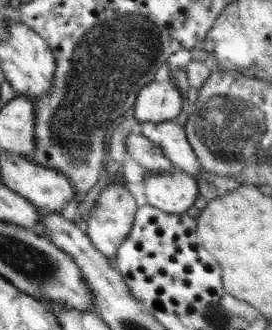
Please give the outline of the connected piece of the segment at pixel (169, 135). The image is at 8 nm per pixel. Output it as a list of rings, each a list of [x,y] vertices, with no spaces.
[[[175,120],[158,124],[140,122],[139,133],[159,145],[175,170],[189,174],[189,177],[193,177],[193,179],[197,179],[197,174],[203,173],[201,164],[195,158],[195,151],[187,140],[184,126],[179,125]]]

